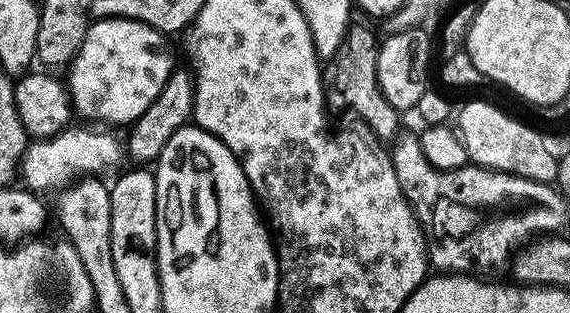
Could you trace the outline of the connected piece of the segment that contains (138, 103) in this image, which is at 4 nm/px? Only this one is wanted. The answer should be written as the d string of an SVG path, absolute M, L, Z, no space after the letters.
M127 17L92 20L87 26L79 53L69 66L71 74L65 77L74 112L78 116L80 113L88 117L91 123L124 127L134 123L146 111L149 103L161 95L161 87L165 87L171 74L171 53L163 41L166 41L164 34Z

